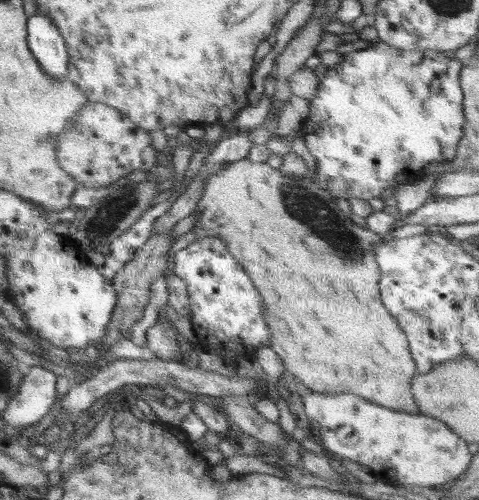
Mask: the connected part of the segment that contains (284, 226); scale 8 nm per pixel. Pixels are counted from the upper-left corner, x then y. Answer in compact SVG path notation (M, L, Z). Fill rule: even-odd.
M246 158L231 163L225 163L215 175L207 179L202 198L199 199L195 207L195 225L192 229L197 238L214 237L219 238L227 244L229 253L241 264L251 282L257 288L257 292L263 296L263 316L265 322L271 328L271 337L269 337L269 347L277 353L283 360L283 365L289 373L293 373L299 385L321 394L338 395L351 393L371 401L376 405L387 407L395 411L403 411L409 414L420 414L420 408L414 401L411 392L411 379L418 375L415 360L409 350L409 342L405 332L401 330L397 318L391 316L389 310L383 305L379 293L379 279L381 279L381 270L375 262L375 247L385 243L387 239L392 240L390 235L382 236L367 227L359 226L351 220L350 215L343 212L337 206L336 200L331 198L323 189L314 185L310 172L301 177L293 175L283 175L277 168L273 168L266 162L251 163Z

